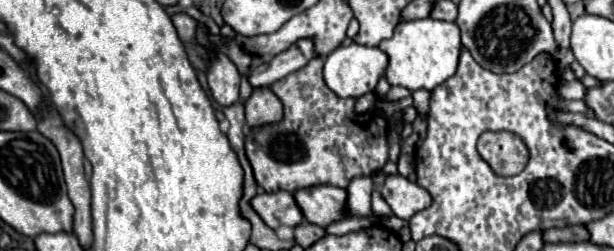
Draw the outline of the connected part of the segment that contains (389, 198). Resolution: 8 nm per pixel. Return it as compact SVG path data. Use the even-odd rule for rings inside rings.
M400 174L386 176L380 194L390 204L392 212L404 220L410 220L416 212L422 212L432 204L432 196L422 186Z

